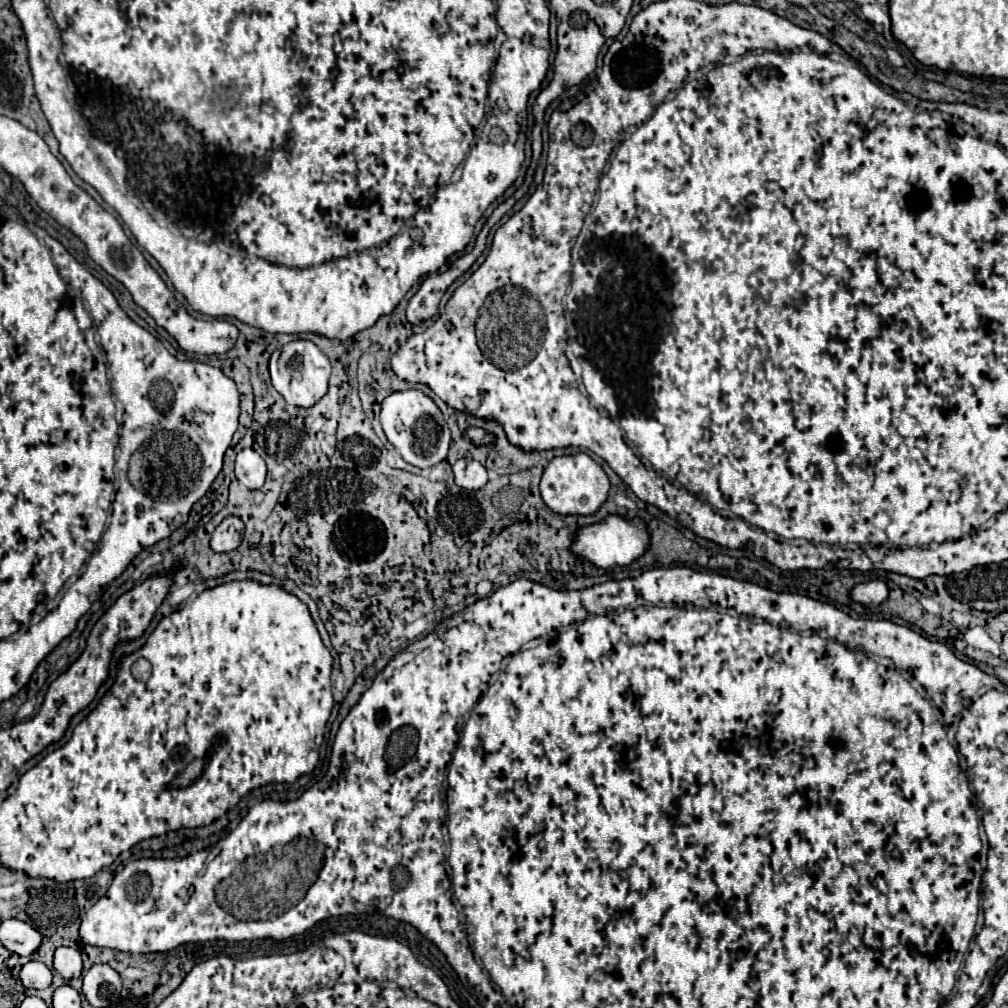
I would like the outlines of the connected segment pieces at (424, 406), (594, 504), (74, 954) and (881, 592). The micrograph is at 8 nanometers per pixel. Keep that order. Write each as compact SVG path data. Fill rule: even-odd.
M409 389L385 397L385 401L381 403L381 425L389 443L401 453L407 463L419 469L427 469L447 459L451 431L433 399L429 399L421 391Z
M579 453L579 455L561 455L555 457L551 463L547 463L539 489L543 501L559 515L595 515L599 507L607 501L611 483L601 465L597 465L589 455Z
M59 947L59 949L55 951L53 967L55 967L55 971L57 971L63 979L79 977L81 971L83 971L81 953L79 953L75 947Z
M869 581L869 583L863 583L863 585L857 585L853 589L853 599L863 603L863 605L879 605L881 601L887 599L887 585L881 583L881 581Z

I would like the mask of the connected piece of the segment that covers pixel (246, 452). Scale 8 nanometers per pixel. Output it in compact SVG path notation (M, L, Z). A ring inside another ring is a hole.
M243 449L237 453L235 475L243 487L261 489L265 483L265 475L267 475L265 461L253 449Z

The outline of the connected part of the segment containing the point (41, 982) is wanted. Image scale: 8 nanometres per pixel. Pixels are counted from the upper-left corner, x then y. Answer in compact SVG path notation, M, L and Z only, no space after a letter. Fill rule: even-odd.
M29 961L27 965L23 965L19 977L23 981L23 987L33 987L33 989L47 989L53 983L51 969L41 961Z

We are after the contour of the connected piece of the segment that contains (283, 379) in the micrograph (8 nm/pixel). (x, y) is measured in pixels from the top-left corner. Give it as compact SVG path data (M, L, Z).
M297 339L297 341L291 341L291 343L283 345L281 349L273 351L269 371L271 371L273 387L283 395L283 399L289 405L307 409L307 407L315 405L327 393L327 381L329 381L329 375L331 375L331 363L327 359L327 355L315 343Z

